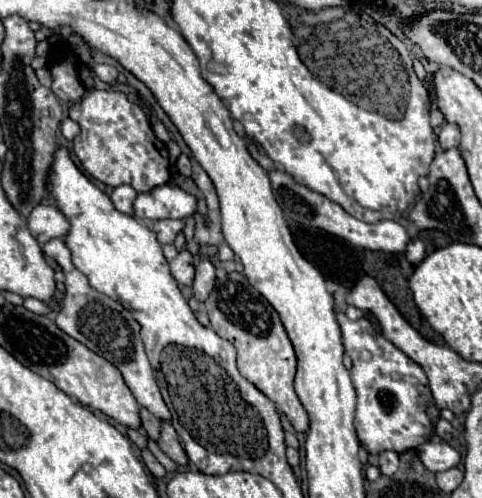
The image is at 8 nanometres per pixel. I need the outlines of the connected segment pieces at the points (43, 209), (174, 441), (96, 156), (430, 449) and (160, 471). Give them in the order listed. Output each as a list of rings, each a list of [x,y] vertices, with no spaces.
[[[38,205],[28,219],[28,229],[38,243],[46,243],[56,237],[66,237],[70,231],[70,221],[58,207]]]
[[[160,421],[160,437],[158,437],[158,447],[172,459],[172,461],[176,461],[178,465],[188,465],[188,457],[186,457],[186,453],[184,453],[184,447],[180,445],[180,441],[178,441],[178,435],[176,435],[176,431],[172,429],[172,425],[170,425],[170,421]]]
[[[112,89],[90,91],[82,101],[78,101],[70,107],[70,119],[80,125],[80,133],[74,139],[74,153],[80,159],[82,167],[94,179],[98,179],[110,187],[126,183],[126,185],[132,185],[138,193],[146,193],[148,189],[164,185],[170,179],[170,171],[168,171],[170,163],[168,163],[168,151],[166,151],[164,143],[160,143],[156,139],[144,111],[136,103],[130,103],[124,93],[112,91]]]
[[[424,441],[418,447],[416,455],[422,461],[422,465],[432,473],[456,467],[458,461],[460,461],[460,453],[444,441],[438,441],[438,443],[436,441]]]
[[[142,449],[142,461],[146,463],[146,467],[156,475],[156,477],[164,477],[166,469],[158,463],[158,459],[150,453],[150,449]]]

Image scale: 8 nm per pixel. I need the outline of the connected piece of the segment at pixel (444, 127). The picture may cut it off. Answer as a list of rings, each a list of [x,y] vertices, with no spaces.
[[[442,123],[438,127],[438,143],[440,143],[440,149],[442,151],[448,151],[452,147],[456,147],[460,143],[460,131],[456,129],[456,125],[450,125],[450,123]]]

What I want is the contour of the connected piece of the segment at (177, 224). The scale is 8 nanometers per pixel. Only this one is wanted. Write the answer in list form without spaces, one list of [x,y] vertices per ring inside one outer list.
[[[154,221],[152,231],[156,233],[158,241],[166,245],[166,243],[174,243],[174,237],[178,231],[182,231],[182,227],[184,227],[184,221]]]

